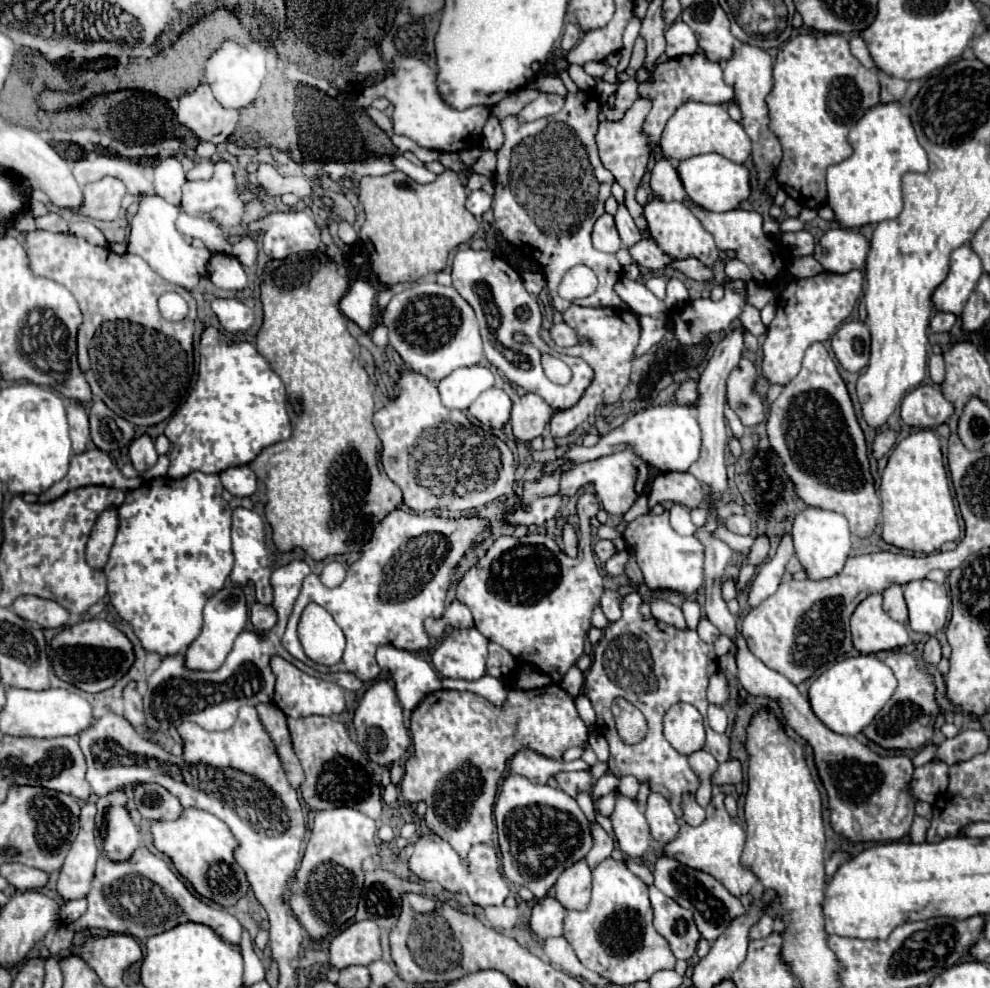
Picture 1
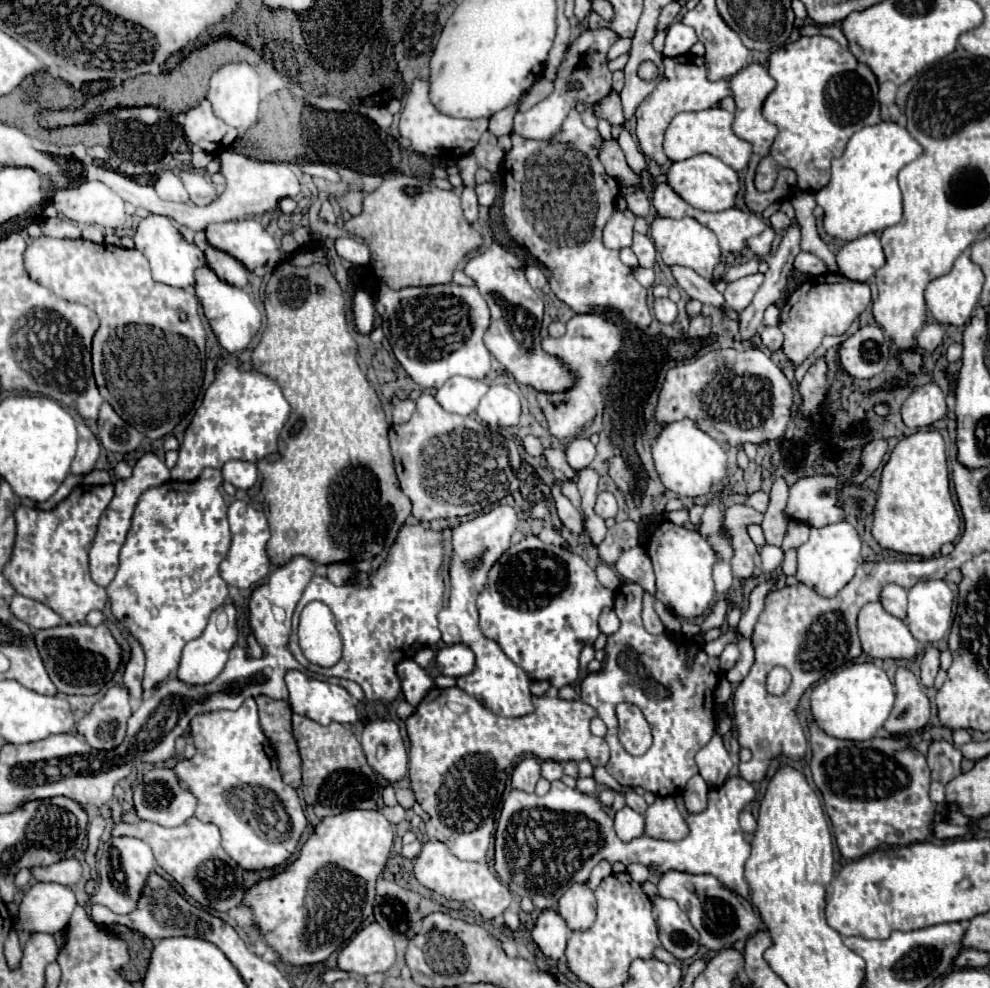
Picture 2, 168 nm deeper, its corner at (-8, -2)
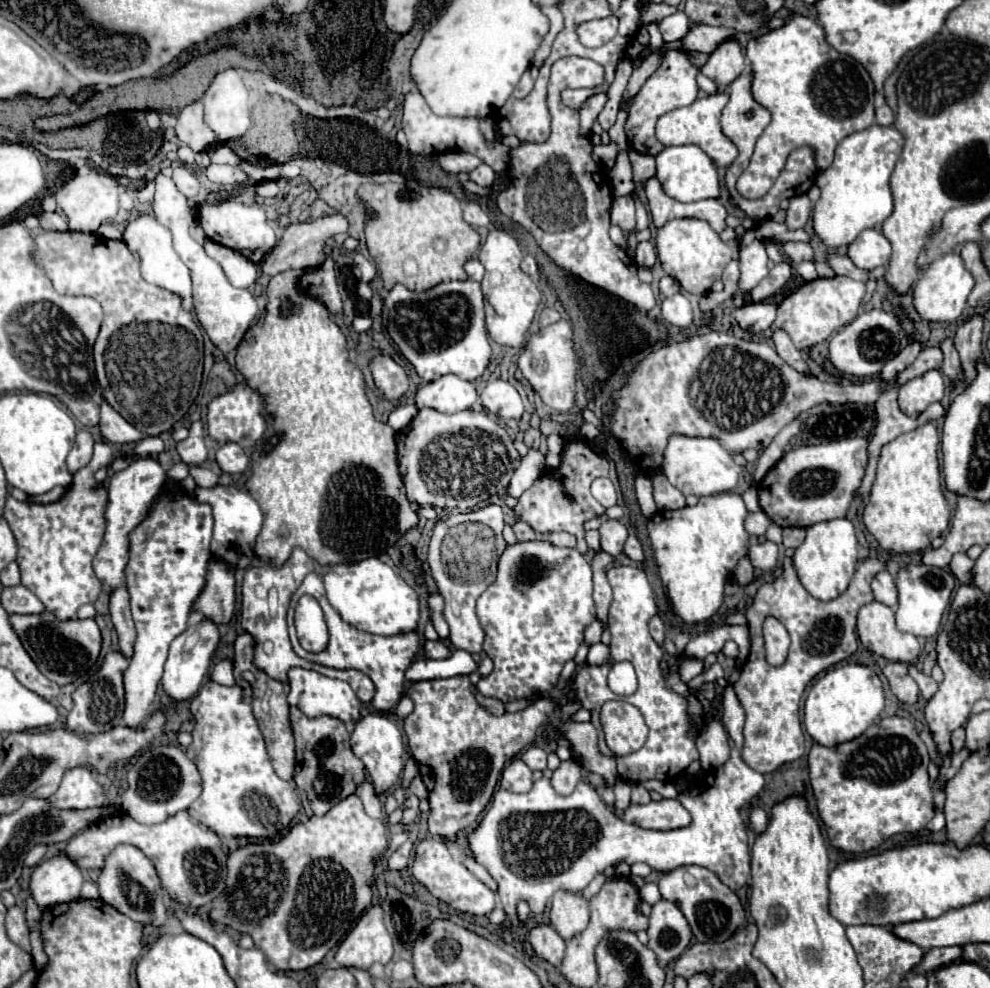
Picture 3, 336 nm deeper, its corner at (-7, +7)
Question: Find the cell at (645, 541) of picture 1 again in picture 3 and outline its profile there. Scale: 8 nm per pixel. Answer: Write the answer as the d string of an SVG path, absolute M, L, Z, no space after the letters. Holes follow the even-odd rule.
M721 492L699 498L697 506L655 514L649 524L649 538L659 566L661 582L673 604L673 610L687 624L711 618L723 602L723 586L731 578L737 560L747 552L749 534L743 528L747 508L739 494Z

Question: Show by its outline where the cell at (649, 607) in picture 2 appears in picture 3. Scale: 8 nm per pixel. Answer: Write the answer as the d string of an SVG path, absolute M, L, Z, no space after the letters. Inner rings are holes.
M655 616L655 618L649 620L649 630L651 630L651 636L655 638L655 642L657 642L657 644L663 644L663 638L665 638L665 624L663 624L663 620L661 620L659 616Z

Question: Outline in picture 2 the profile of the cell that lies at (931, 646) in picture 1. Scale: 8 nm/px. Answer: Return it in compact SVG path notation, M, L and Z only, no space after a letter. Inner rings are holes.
M928 649L926 655L922 657L922 663L920 663L920 669L922 669L922 675L920 675L920 683L924 687L932 687L934 685L934 677L940 669L940 651L938 649Z

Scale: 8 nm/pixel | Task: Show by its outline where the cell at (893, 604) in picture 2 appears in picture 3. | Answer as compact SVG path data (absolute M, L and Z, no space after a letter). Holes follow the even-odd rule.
M887 570L879 572L879 574L873 578L871 590L873 590L877 602L887 604L889 608L895 608L895 606L897 606L899 592L897 592L897 586L895 586L895 578L893 578Z

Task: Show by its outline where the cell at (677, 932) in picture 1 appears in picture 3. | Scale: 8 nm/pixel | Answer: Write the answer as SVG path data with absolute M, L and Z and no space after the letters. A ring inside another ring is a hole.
M659 900L657 904L653 904L647 934L649 934L647 946L657 954L663 966L679 958L683 950L689 946L693 936L689 922L687 918L683 918L679 906L667 900Z

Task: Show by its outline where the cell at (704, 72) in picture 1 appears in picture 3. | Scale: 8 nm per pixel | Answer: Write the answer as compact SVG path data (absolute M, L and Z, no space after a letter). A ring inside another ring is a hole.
M649 24L647 30L651 34L649 48L653 52L661 54L661 66L655 70L655 74L651 74L651 78L641 86L639 94L633 98L631 108L629 108L629 118L625 124L625 132L627 132L629 144L635 152L657 156L665 146L655 136L655 124L657 124L659 116L663 116L665 112L669 112L673 108L689 106L697 100L699 86L697 86L695 78L699 74L699 66L695 66L695 62L689 58L689 54L685 50L663 50L663 40L661 40L657 24Z

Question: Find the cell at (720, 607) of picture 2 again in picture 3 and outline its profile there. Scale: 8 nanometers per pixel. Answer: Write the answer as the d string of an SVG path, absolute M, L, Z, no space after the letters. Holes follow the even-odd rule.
M683 652L679 654L679 658L681 658L679 674L681 674L681 680L687 684L687 682L693 680L697 674L701 674L703 662L699 662L699 658L683 658Z

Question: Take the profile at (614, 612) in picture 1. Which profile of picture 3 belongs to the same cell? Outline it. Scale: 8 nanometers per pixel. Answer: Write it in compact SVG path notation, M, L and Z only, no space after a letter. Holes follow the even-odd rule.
M595 618L595 620L591 622L591 626L585 630L585 642L587 642L587 644L597 644L597 642L601 640L603 630L605 630L605 622L599 620L599 618Z

